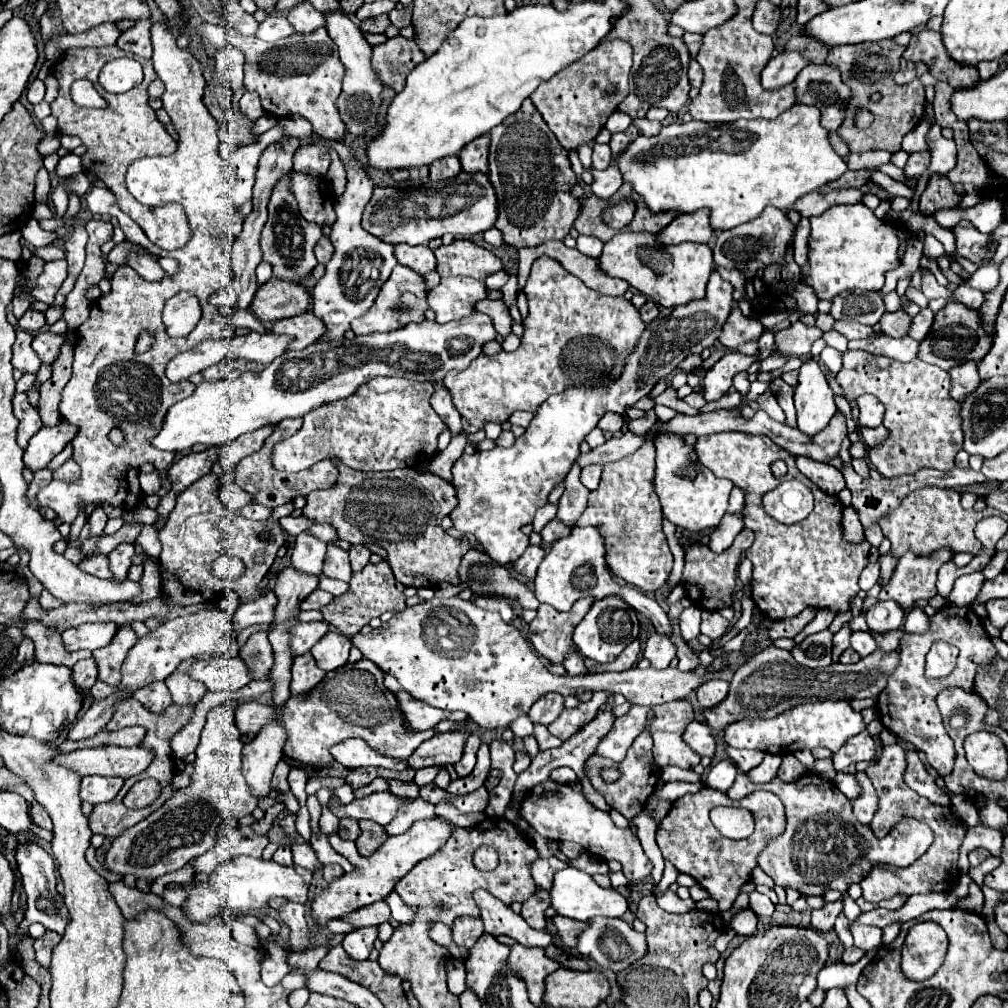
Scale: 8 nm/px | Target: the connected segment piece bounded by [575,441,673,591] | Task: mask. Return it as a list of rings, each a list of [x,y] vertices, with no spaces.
[[[651,441],[643,443],[633,455],[607,463],[599,487],[589,495],[587,511],[575,523],[575,527],[597,527],[605,543],[605,559],[611,573],[643,591],[657,591],[669,579],[673,569],[673,555],[661,527],[661,505],[653,491],[653,473],[655,451]]]

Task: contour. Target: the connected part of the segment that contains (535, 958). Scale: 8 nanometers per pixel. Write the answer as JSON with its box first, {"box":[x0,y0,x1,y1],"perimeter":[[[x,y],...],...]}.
{"box":[507,943,561,1007],"perimeter":[[[519,943],[511,947],[507,967],[513,969],[513,975],[517,975],[521,981],[527,985],[529,999],[541,1007],[541,997],[543,997],[543,981],[549,973],[557,971],[561,965],[553,959],[549,959],[543,949],[529,949]]]}

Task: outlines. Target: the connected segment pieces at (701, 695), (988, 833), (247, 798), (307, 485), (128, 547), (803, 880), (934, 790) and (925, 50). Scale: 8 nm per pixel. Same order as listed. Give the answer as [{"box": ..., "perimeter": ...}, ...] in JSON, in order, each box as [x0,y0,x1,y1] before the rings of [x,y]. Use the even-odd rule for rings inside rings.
[{"box":[697,679,729,709],"perimeter":[[[709,679],[697,689],[697,701],[703,709],[707,709],[721,703],[727,691],[729,691],[729,683],[725,679]]]},{"box":[965,825,1003,857],"perimeter":[[[977,825],[977,827],[967,827],[965,841],[983,841],[983,847],[991,851],[991,855],[1001,857],[1001,847],[1003,847],[1003,833]]]},{"box":[105,705,257,883],"perimeter":[[[217,705],[207,713],[207,723],[201,731],[201,743],[195,751],[197,759],[193,763],[193,773],[191,773],[193,783],[189,787],[177,791],[177,795],[173,795],[161,809],[157,809],[147,819],[137,823],[137,827],[131,827],[129,831],[125,831],[121,837],[117,837],[113,841],[113,845],[109,847],[109,851],[105,855],[105,867],[111,873],[117,873],[117,875],[131,873],[137,879],[145,879],[145,881],[153,883],[157,877],[177,871],[183,865],[187,865],[191,859],[213,849],[217,843],[217,827],[221,825],[221,821],[225,817],[243,817],[257,809],[257,799],[253,799],[253,791],[249,791],[249,783],[245,783],[245,777],[241,773],[243,743],[239,737],[241,737],[241,733],[235,725],[233,709],[229,709],[227,705]]]},{"box":[235,419,339,509],"perimeter":[[[283,419],[275,427],[273,435],[265,441],[265,445],[261,447],[261,451],[257,451],[257,453],[253,453],[253,455],[249,455],[249,457],[245,457],[245,459],[239,461],[239,465],[235,469],[235,483],[241,489],[245,489],[253,497],[255,503],[261,503],[261,505],[273,509],[277,505],[285,505],[285,503],[293,501],[299,495],[307,497],[315,489],[331,489],[331,487],[335,487],[339,471],[329,461],[319,461],[311,469],[305,469],[305,471],[299,471],[299,473],[285,473],[285,471],[277,471],[273,467],[273,461],[269,459],[269,455],[273,455],[273,443],[281,443],[281,439],[291,437],[293,433],[297,433],[301,429],[301,425],[303,425],[303,419]]]},{"box":[109,543,135,581],"perimeter":[[[121,543],[109,553],[111,561],[111,571],[115,575],[115,581],[123,581],[127,577],[127,571],[131,567],[131,559],[135,555],[135,545],[131,543]]]},{"box":[727,771,933,897],"perimeter":[[[739,771],[727,795],[731,800],[739,801],[757,789],[775,793],[783,801],[787,813],[785,831],[767,843],[765,851],[761,851],[757,857],[757,863],[775,881],[775,885],[797,889],[807,897],[823,895],[827,889],[845,893],[849,885],[859,883],[873,865],[887,863],[905,867],[919,859],[933,843],[929,825],[909,819],[907,815],[903,815],[885,837],[877,839],[867,825],[861,825],[853,819],[849,799],[845,799],[845,795],[841,795],[831,781],[825,781],[815,773],[803,775],[793,783],[775,779],[771,783],[755,785],[743,771]]]},{"box":[905,749,950,807],"perimeter":[[[915,749],[905,751],[907,767],[905,767],[905,783],[917,791],[921,797],[929,799],[931,803],[937,803],[941,807],[950,807],[950,800],[947,795],[941,793],[941,789],[935,785],[935,779],[925,771],[919,755]]]},{"box":[903,29,979,87],"perimeter":[[[923,29],[913,33],[911,43],[907,45],[903,57],[911,63],[925,63],[929,73],[939,79],[947,81],[951,87],[969,87],[979,79],[979,73],[971,65],[959,65],[949,57],[941,43],[941,33],[931,29]]]}]

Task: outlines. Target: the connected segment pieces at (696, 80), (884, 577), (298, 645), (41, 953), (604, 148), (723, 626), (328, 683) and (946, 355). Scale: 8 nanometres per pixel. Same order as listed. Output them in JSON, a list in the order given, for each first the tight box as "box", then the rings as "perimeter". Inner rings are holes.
[{"box":[689,59,703,87],"perimeter":[[[691,59],[691,63],[689,63],[689,83],[691,83],[691,87],[701,87],[701,83],[703,83],[703,71],[701,71],[701,65],[695,61],[695,59]]]},{"box":[879,553,897,585],"perimeter":[[[887,553],[887,555],[881,557],[881,581],[879,581],[881,585],[885,585],[889,581],[895,565],[897,565],[897,559],[891,553]]]},{"box":[291,621,329,655],"perimeter":[[[325,621],[299,623],[293,629],[293,637],[291,637],[291,651],[293,651],[293,655],[307,653],[327,631],[329,631],[329,625]]]},{"box":[35,931,61,967],"perimeter":[[[47,931],[43,937],[35,939],[35,959],[43,965],[43,967],[49,967],[49,961],[51,961],[51,951],[53,947],[61,941],[61,935],[55,933],[55,931]]]},{"box":[593,145,611,169],"perimeter":[[[595,145],[593,147],[593,167],[595,169],[607,169],[611,163],[611,149],[609,145]]]},{"box":[700,610,729,640],"perimeter":[[[703,610],[701,619],[700,633],[707,635],[712,640],[723,637],[729,629],[729,621],[725,617],[721,617],[717,611]]]},{"box":[283,659,437,765],"perimeter":[[[361,659],[327,673],[327,677],[309,691],[309,695],[293,695],[283,709],[283,721],[289,735],[284,754],[305,765],[331,765],[335,759],[329,749],[343,739],[359,737],[379,755],[407,759],[437,731],[407,731],[405,717],[397,711],[399,699],[393,691],[383,687],[383,679],[385,673],[373,661]],[[377,677],[381,677],[381,681]]]},{"box":[919,301,993,369],"perimeter":[[[949,301],[945,305],[945,309],[941,309],[937,315],[935,315],[935,323],[927,335],[927,339],[919,345],[919,357],[925,361],[925,363],[931,363],[931,365],[937,365],[941,369],[951,369],[953,365],[959,365],[959,363],[965,363],[965,361],[981,361],[989,349],[991,349],[991,339],[993,335],[985,331],[983,323],[979,323],[979,311],[977,309],[971,309],[963,303],[957,303],[957,301]]]}]

